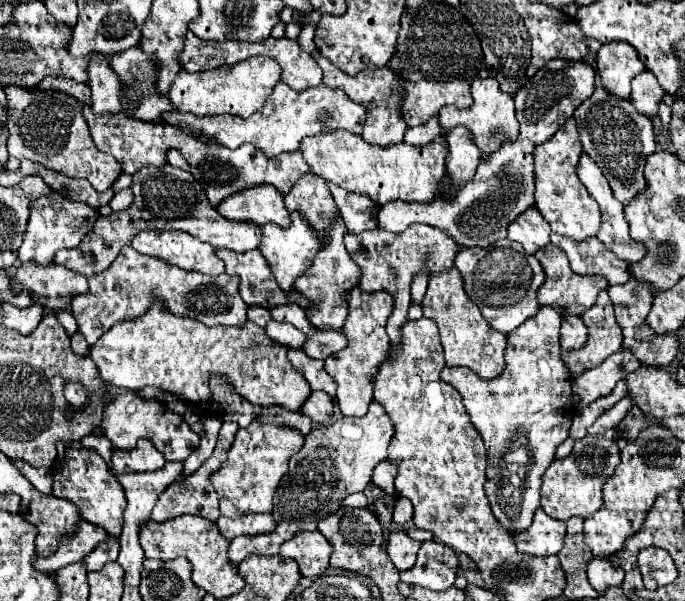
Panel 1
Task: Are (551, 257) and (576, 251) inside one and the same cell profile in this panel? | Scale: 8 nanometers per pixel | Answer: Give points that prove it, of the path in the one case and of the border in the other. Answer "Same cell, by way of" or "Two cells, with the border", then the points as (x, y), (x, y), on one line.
Two cells, with the border (550, 244), (557, 246), (563, 250), (563, 253), (566, 253), (570, 266), (576, 274), (582, 276), (603, 276), (608, 281), (609, 286)

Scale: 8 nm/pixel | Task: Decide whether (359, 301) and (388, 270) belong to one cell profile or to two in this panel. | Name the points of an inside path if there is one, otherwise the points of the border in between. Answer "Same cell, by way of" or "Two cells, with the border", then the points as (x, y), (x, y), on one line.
Two cells, with the border (358, 285), (360, 290), (367, 293), (386, 290), (387, 293), (394, 296), (395, 311), (387, 323), (387, 333), (391, 343)

